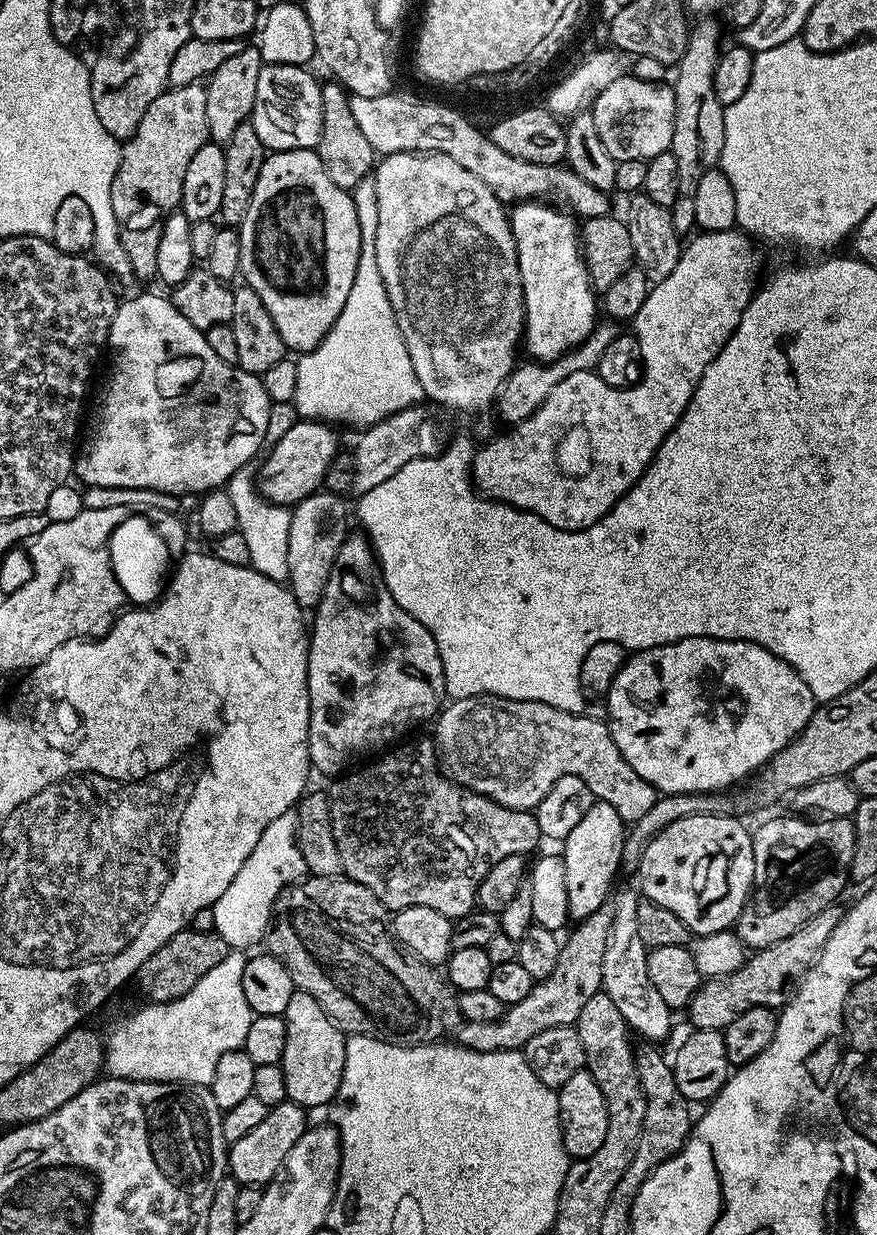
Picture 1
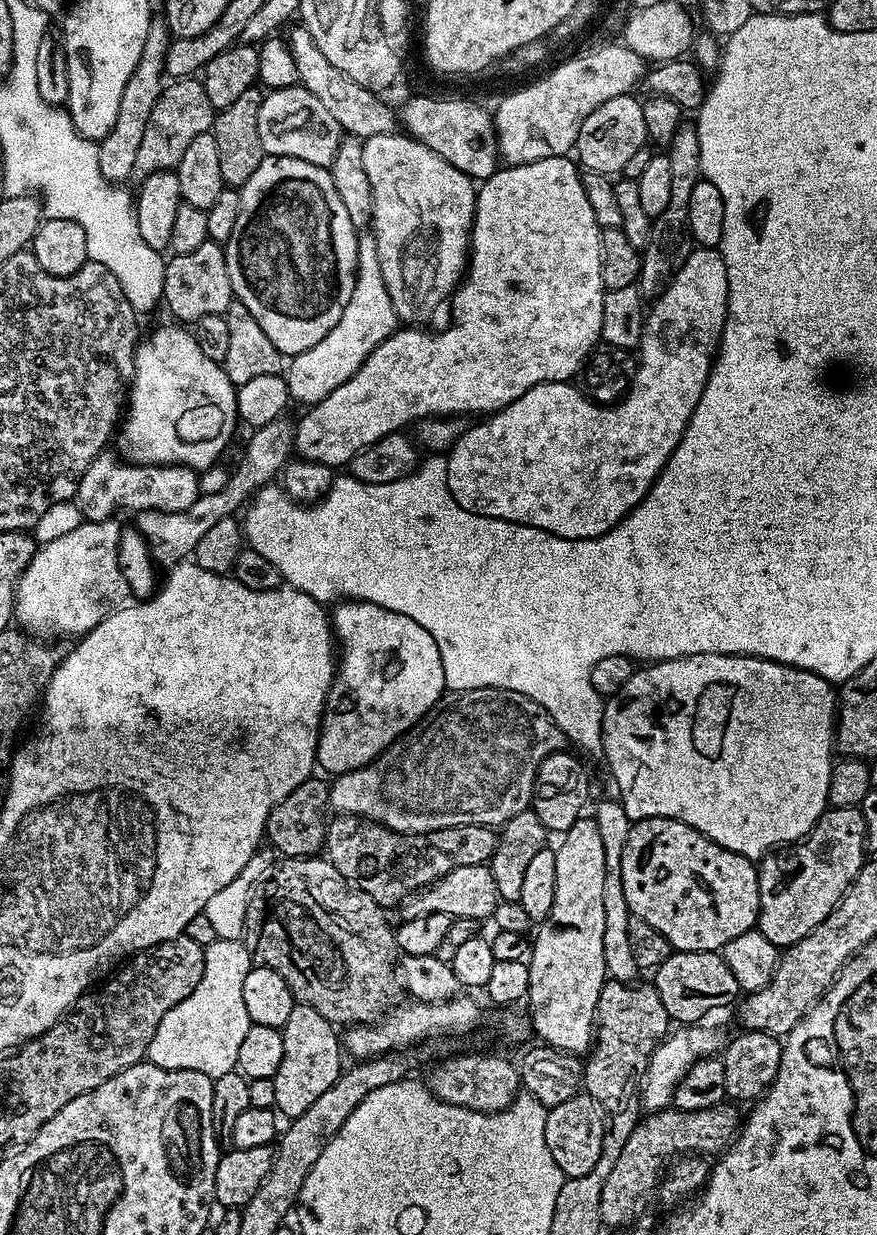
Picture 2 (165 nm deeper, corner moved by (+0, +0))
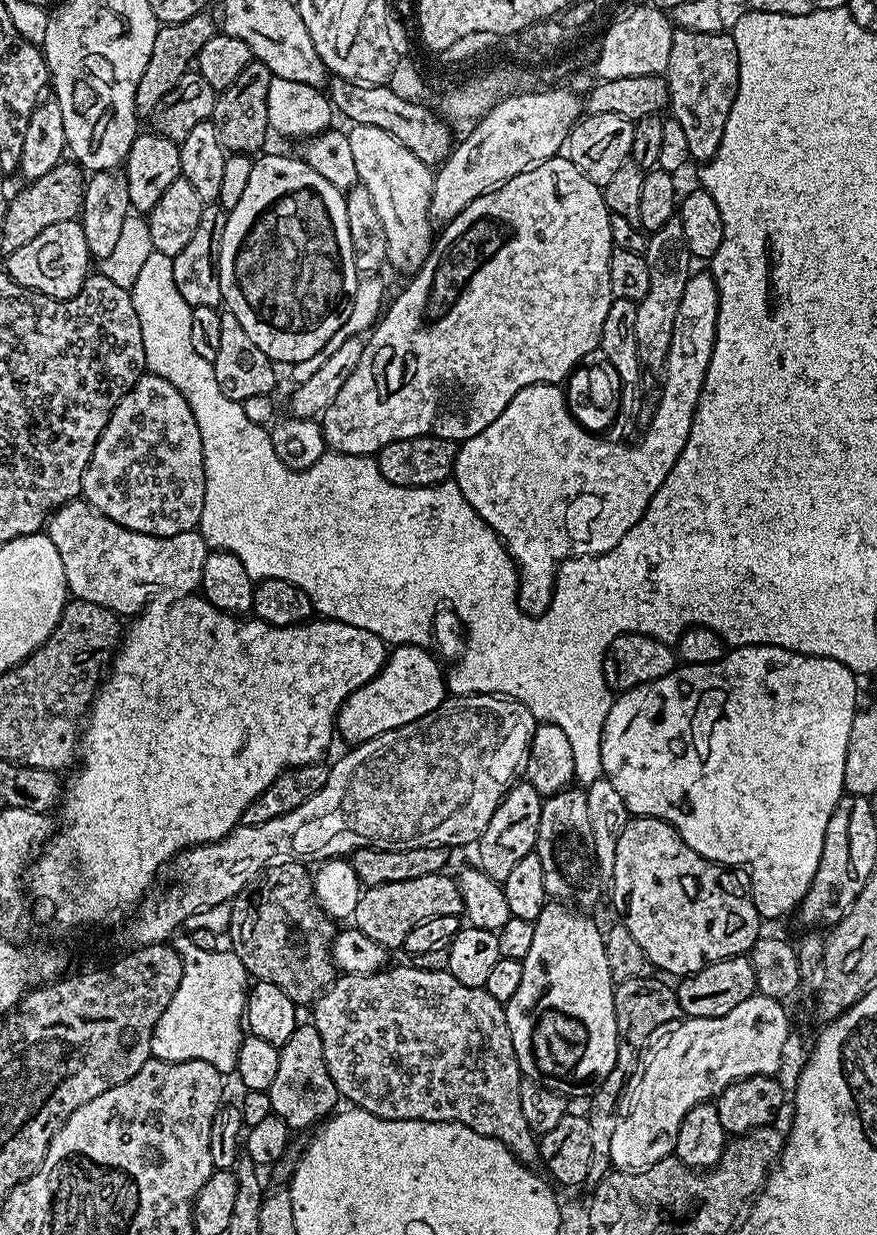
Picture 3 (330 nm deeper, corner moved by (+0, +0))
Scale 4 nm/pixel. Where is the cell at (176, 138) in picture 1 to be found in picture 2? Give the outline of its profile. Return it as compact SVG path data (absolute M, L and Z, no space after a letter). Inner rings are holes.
M176 78L160 92L154 110L150 110L150 122L142 134L142 143L135 155L132 176L143 178L155 172L170 172L182 162L182 153L190 146L198 134L210 132L214 119L214 109L210 98L206 98L203 83L196 78Z

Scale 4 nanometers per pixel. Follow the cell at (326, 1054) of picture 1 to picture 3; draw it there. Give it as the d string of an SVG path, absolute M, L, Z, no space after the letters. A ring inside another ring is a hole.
M304 1022L297 1026L294 1034L290 1034L290 1038L284 1044L279 1045L279 1050L278 1074L274 1077L274 1082L270 1082L267 1090L273 1113L282 1118L282 1122L286 1122L290 1130L308 1128L316 1123L319 1125L337 1107L335 1104L336 1100L338 1101L330 1070L326 1070L326 1058L322 1054L322 1037L311 1022Z

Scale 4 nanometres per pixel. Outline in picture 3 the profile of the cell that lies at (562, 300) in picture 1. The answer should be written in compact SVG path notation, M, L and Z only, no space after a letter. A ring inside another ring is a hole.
M567 155L551 156L538 166L526 170L526 174L518 174L518 178L510 178L501 188L487 192L484 196L474 198L462 214L458 214L439 229L433 239L428 257L415 269L412 281L396 296L396 301L385 307L381 317L365 339L362 358L358 358L358 366L354 366L354 374L346 378L346 386L342 386L338 398L330 402L330 406L322 413L322 427L325 445L333 452L354 454L355 456L372 456L385 448L390 442L398 442L406 438L434 435L443 440L463 442L474 438L474 434L482 434L502 410L526 386L535 384L555 384L567 381L574 369L585 358L597 351L602 326L606 322L606 314L610 314L613 302L610 286L610 258L614 245L610 238L610 213L602 188L595 185L578 168L572 164Z

